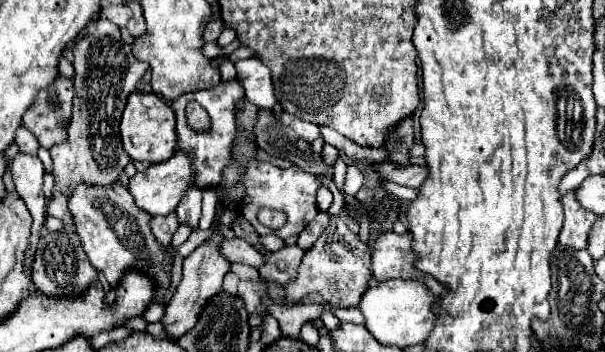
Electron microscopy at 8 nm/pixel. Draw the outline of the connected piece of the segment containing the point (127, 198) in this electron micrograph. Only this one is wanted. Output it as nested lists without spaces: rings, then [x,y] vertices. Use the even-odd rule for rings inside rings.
[[[79,184],[69,198],[69,210],[75,216],[77,234],[81,236],[91,264],[97,272],[105,274],[111,286],[119,286],[125,272],[141,270],[141,274],[155,282],[153,302],[165,300],[171,286],[171,256],[151,232],[153,216],[135,206],[127,188],[121,184],[113,184],[113,188],[89,188],[87,184]]]

